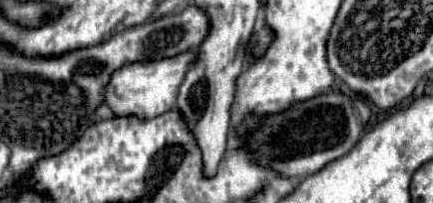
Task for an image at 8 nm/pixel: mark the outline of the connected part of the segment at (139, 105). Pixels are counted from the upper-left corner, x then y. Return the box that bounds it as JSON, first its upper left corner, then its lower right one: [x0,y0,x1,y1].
[105,51,195,119]

